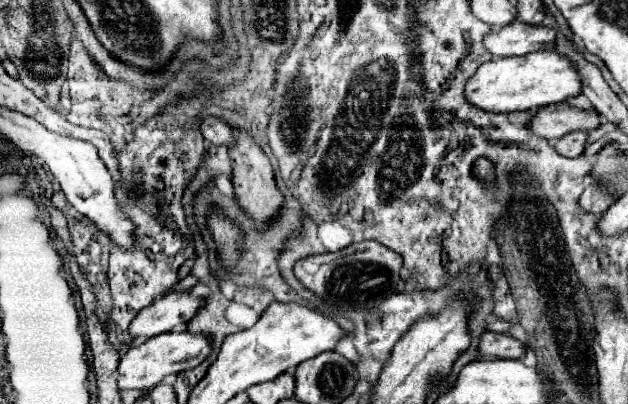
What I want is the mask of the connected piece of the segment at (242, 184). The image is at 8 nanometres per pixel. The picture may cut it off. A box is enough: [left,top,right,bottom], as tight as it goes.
[228,126,284,226]

